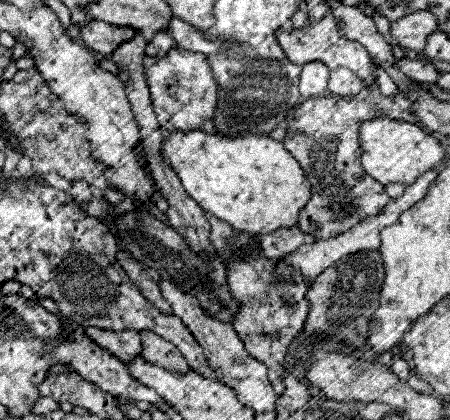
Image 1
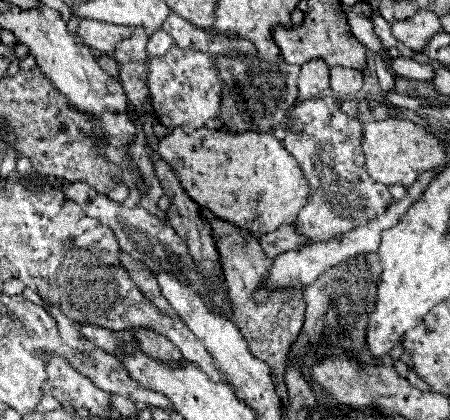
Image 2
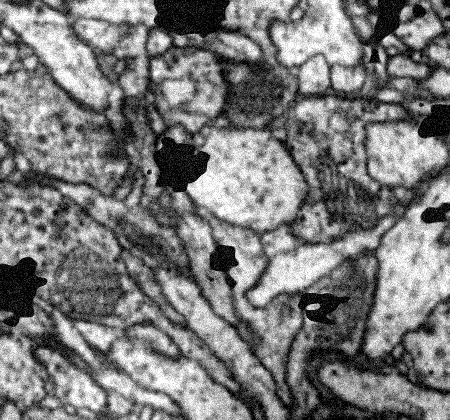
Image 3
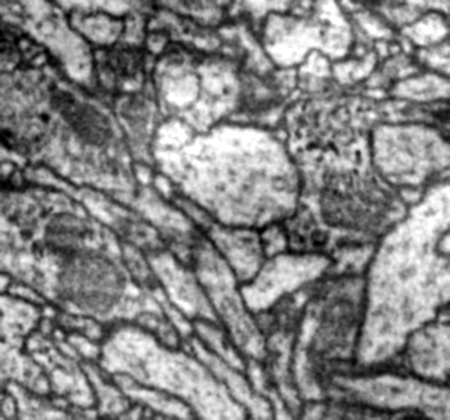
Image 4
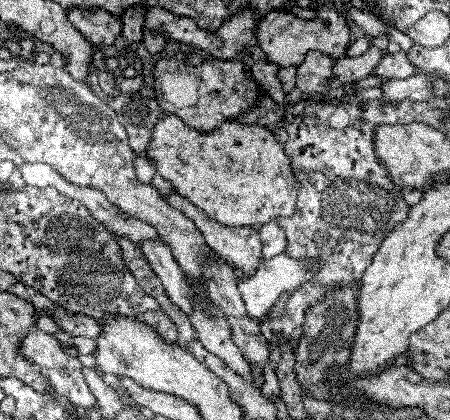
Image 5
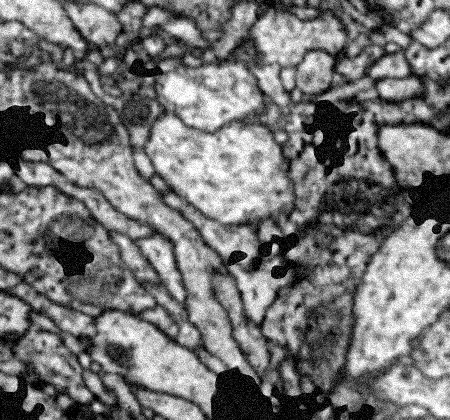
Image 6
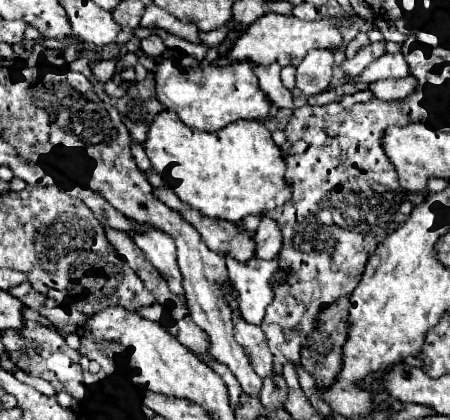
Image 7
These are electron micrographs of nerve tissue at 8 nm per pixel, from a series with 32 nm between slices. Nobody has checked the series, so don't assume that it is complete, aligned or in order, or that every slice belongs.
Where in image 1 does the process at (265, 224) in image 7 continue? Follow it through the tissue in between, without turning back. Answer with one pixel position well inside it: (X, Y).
(286, 241)

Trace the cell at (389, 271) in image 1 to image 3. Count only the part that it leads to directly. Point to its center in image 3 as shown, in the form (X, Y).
(417, 271)

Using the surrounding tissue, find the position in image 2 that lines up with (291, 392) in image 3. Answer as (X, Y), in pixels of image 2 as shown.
(291, 392)

